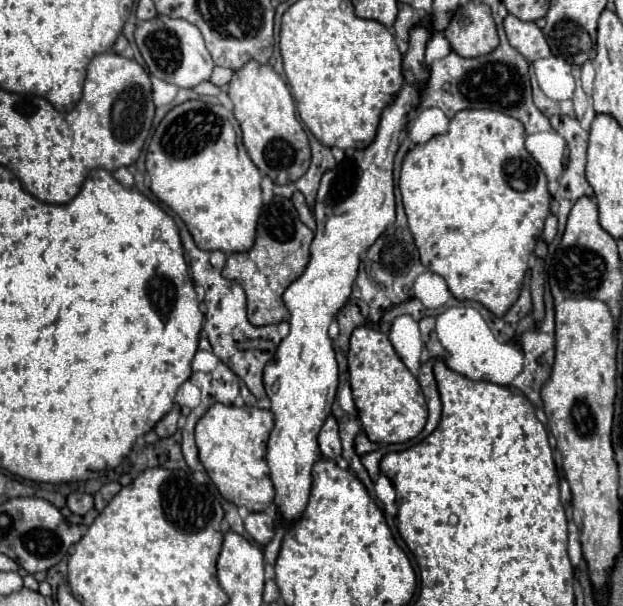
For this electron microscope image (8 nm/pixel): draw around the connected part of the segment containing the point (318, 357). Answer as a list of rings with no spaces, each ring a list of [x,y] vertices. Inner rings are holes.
[[[423,25],[411,29],[409,49],[403,59],[405,85],[395,101],[383,111],[375,141],[365,149],[347,149],[347,157],[337,165],[337,169],[323,175],[315,203],[317,231],[311,243],[309,265],[305,273],[283,293],[283,301],[291,315],[291,331],[277,347],[275,357],[267,363],[263,385],[275,415],[275,427],[267,443],[267,465],[275,487],[275,507],[287,527],[295,525],[307,507],[311,467],[319,459],[317,435],[331,413],[337,393],[339,371],[327,327],[351,295],[361,253],[367,251],[387,225],[395,221],[393,157],[399,149],[401,131],[407,125],[411,101],[415,101],[415,81],[427,81],[427,71],[423,69],[423,45],[427,43],[427,37],[431,37],[431,33],[427,33]]]

